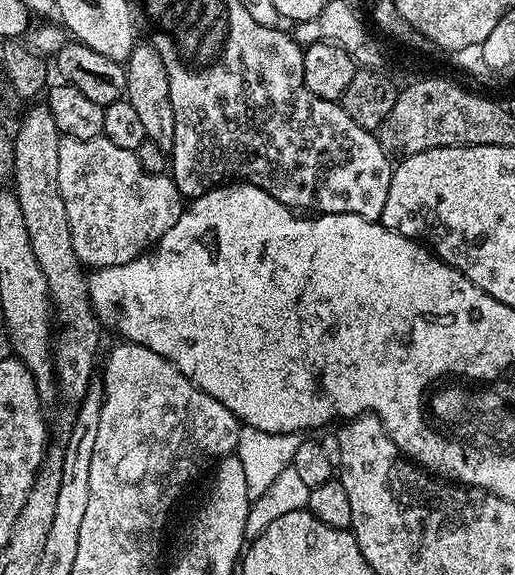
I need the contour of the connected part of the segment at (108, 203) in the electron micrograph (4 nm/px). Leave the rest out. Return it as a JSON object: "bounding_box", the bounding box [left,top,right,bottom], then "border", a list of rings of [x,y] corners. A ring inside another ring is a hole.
{"bounding_box":[57,137,185,268],"border":[[[60,137],[57,148],[57,184],[61,200],[65,200],[65,216],[69,216],[69,228],[73,236],[73,248],[80,263],[87,268],[129,264],[152,244],[158,242],[185,209],[184,199],[175,186],[174,178],[166,173],[150,175],[138,163],[136,151],[117,148],[113,140],[105,137],[77,140]]]}

